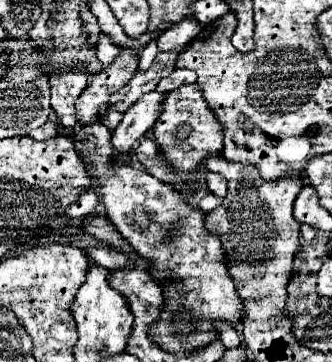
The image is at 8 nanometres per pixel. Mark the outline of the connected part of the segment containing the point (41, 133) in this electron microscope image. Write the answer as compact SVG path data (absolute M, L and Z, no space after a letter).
M48 121L46 125L42 125L42 127L34 129L34 133L30 133L30 137L32 137L32 139L38 139L38 141L44 141L44 139L56 137L56 133L58 133L56 123L54 123L54 121Z

